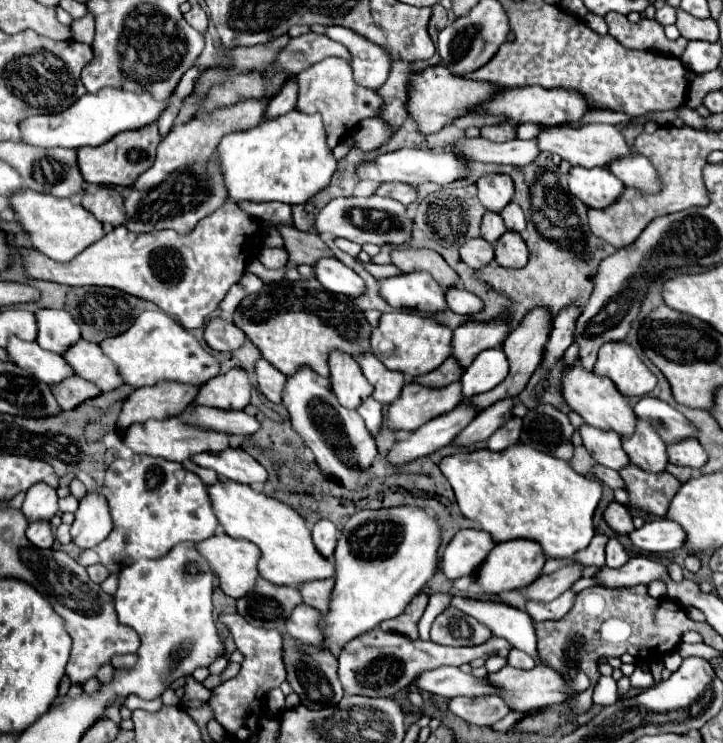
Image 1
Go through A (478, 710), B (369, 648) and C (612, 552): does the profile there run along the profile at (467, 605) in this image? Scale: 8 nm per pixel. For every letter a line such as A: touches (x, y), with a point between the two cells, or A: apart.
A: apart
B: touches (504, 638)
C: apart

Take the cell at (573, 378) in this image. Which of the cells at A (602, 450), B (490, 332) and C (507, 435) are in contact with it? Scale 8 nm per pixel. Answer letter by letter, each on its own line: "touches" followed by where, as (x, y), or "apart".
A: touches (604, 430)
B: apart
C: apart

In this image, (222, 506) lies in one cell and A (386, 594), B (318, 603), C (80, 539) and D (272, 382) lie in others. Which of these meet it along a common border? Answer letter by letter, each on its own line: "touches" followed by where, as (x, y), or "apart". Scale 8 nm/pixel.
A: touches (334, 567)
B: touches (315, 579)
C: apart
D: apart

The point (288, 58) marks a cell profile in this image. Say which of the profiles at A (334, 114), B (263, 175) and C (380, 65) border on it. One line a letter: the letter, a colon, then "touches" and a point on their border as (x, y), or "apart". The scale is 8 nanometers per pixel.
A: touches (322, 60)
B: apart
C: touches (342, 43)

